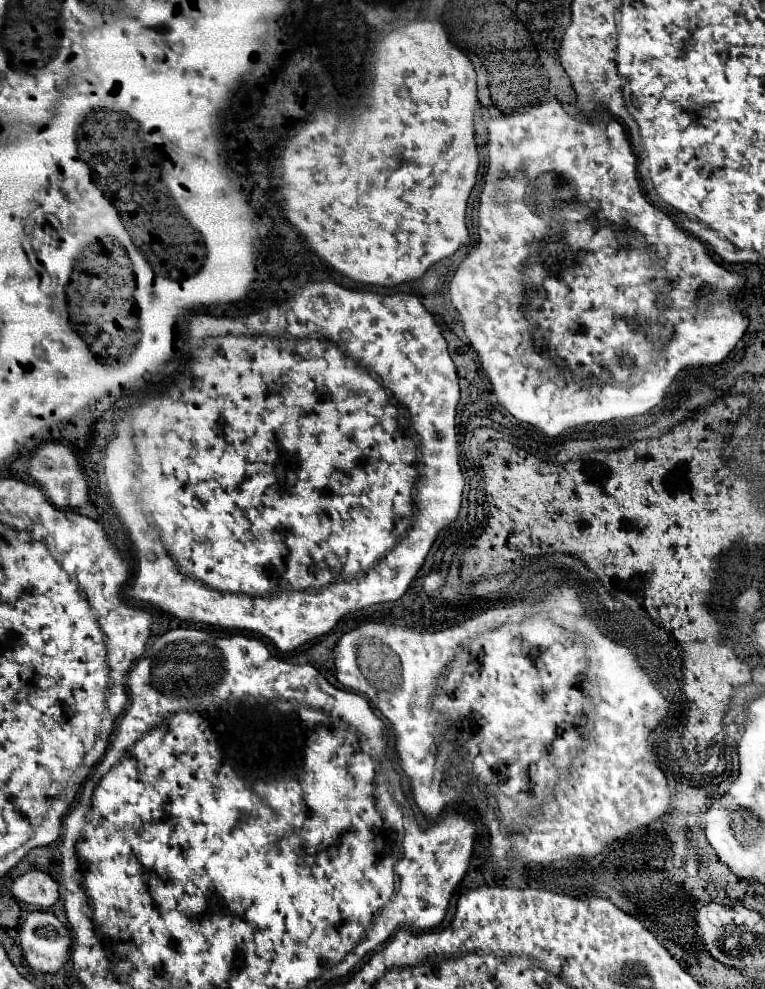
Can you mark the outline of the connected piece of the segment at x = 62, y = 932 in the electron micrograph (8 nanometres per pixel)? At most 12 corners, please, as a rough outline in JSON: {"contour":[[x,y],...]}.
{"contour":[[49,911],[29,913],[19,941],[29,967],[63,969],[73,945]]}

